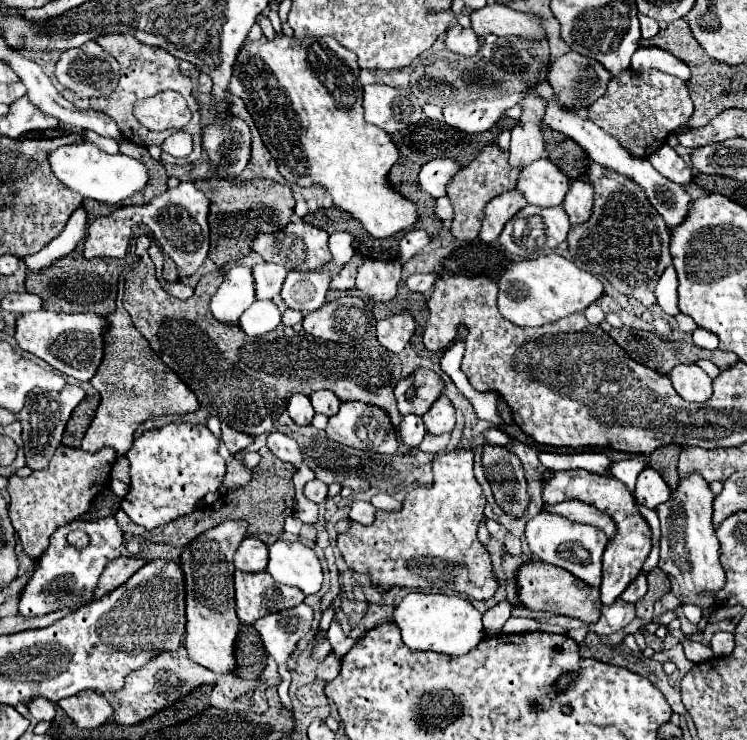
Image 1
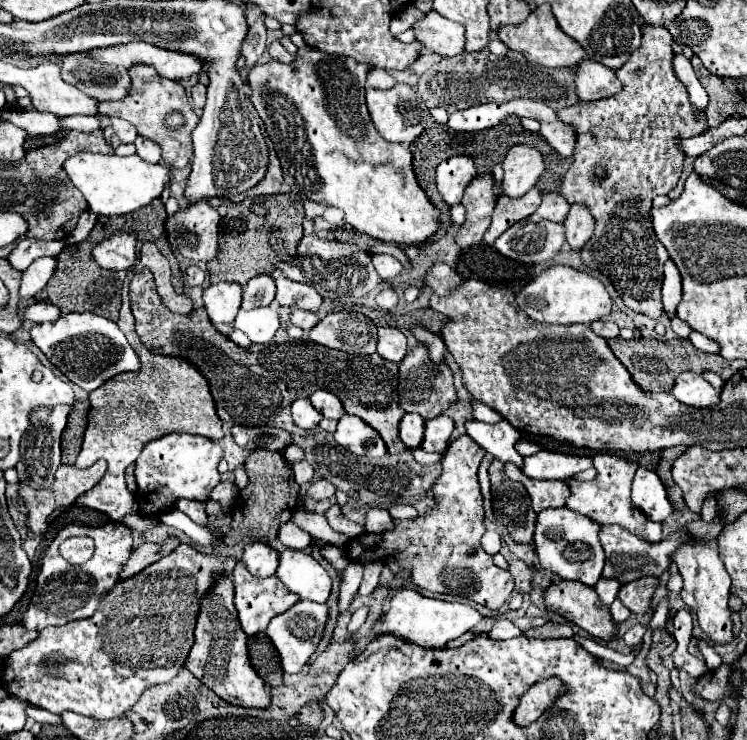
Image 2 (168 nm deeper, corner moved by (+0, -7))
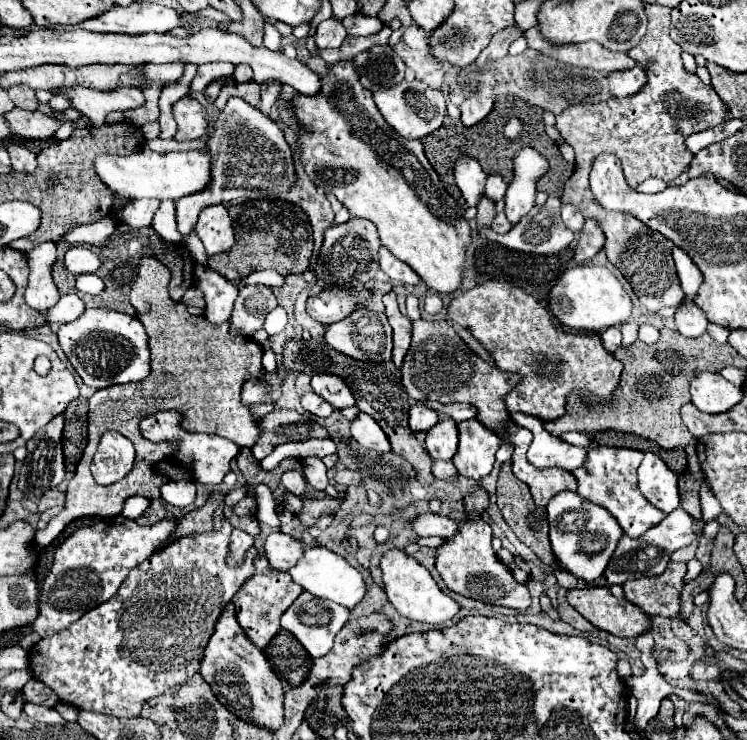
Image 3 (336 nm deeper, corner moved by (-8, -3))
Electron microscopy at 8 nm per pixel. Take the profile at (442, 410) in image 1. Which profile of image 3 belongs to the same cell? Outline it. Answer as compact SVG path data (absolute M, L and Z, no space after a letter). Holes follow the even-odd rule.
M442 419L426 433L426 451L432 459L450 461L458 447L456 421Z

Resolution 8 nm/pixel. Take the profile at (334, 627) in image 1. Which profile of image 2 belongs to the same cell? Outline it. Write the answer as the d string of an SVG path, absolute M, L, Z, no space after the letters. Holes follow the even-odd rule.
M406 589L406 591L396 591L396 595L390 601L390 611L374 623L374 633L392 633L402 637L408 643L414 643L422 649L446 649L446 645L466 631L470 631L478 621L480 613L464 603L448 603L440 599L428 599L422 597L418 591Z

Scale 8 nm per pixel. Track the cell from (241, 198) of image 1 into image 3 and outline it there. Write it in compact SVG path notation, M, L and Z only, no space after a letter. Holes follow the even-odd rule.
M258 199L242 205L228 207L228 213L234 223L236 243L230 251L214 255L208 259L208 265L222 273L228 281L238 281L260 269L274 269L280 275L300 275L310 267L312 257L312 227L306 219L306 213L300 207L294 207L286 201Z

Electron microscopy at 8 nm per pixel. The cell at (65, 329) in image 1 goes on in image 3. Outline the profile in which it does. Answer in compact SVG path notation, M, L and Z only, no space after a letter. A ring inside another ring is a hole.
M86 309L82 317L60 327L58 339L76 373L92 389L136 383L150 373L148 335L132 315L114 313L112 309Z

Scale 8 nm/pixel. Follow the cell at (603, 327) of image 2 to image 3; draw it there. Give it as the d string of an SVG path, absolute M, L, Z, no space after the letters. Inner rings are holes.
M610 327L602 333L602 345L606 347L608 353L616 353L620 347L620 327Z

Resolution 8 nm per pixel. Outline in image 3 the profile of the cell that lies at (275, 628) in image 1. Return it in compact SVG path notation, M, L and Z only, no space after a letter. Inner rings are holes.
M302 591L302 595L282 615L282 629L290 631L306 647L312 659L318 659L332 649L332 641L336 633L346 625L348 617L350 617L350 609L336 605L332 601L326 601L326 599L318 599L308 591Z

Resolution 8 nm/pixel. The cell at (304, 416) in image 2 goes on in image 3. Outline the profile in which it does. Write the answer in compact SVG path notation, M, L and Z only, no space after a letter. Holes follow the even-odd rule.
M308 391L302 395L302 407L318 417L328 417L332 413L332 405L326 399L322 399L320 395L316 395L314 391Z

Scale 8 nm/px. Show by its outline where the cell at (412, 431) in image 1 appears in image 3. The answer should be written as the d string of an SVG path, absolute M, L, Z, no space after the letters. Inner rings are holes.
M412 405L410 407L410 429L414 433L424 433L428 431L432 425L436 425L438 415L428 409L426 405Z

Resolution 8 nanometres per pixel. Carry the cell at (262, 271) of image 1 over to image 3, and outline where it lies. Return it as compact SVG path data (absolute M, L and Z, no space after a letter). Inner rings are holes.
M264 285L242 287L230 317L230 333L240 337L252 337L254 331L264 329L264 319L268 311L274 309L276 305L278 303L270 287Z

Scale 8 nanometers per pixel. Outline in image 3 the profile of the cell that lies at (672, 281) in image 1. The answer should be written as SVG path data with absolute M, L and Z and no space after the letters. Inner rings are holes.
M676 247L672 249L672 257L674 257L674 263L676 263L676 269L678 269L678 277L680 277L680 283L682 283L682 289L686 291L686 299L694 299L704 277L702 277L702 271L696 267L696 263L690 259L690 255Z

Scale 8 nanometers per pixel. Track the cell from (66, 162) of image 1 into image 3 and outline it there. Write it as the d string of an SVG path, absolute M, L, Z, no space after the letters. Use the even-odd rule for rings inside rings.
M144 149L144 151L138 151L134 155L126 155L126 157L120 157L120 155L100 155L98 161L96 161L96 173L100 177L102 183L106 183L114 195L118 195L118 205L120 203L126 203L128 199L172 199L172 201L178 201L186 195L192 195L192 193L198 193L198 191L204 191L208 185L210 185L210 151L182 151L182 153L154 153L150 149Z

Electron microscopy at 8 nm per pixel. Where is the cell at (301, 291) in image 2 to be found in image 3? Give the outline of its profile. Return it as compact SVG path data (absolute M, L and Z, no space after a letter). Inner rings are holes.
M258 271L258 273L252 273L248 275L244 281L238 281L236 287L246 287L246 285L266 285L266 287L280 287L284 283L284 277L278 275L276 271Z

